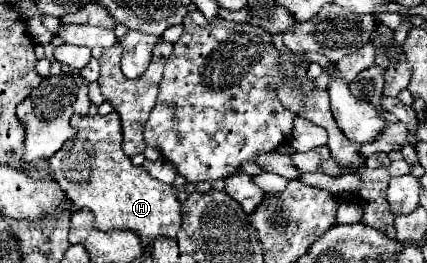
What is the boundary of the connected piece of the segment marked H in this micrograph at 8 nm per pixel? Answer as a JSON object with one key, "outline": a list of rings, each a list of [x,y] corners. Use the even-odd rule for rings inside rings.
{"outline":[[[119,114],[107,116],[77,116],[73,118],[77,138],[85,146],[63,146],[51,158],[51,170],[61,190],[77,208],[89,208],[95,214],[95,228],[99,230],[133,230],[143,242],[157,236],[173,238],[181,226],[179,200],[173,186],[155,182],[143,166],[133,166],[131,158],[121,148],[121,120]],[[69,176],[89,176],[85,182],[69,182]]]}

